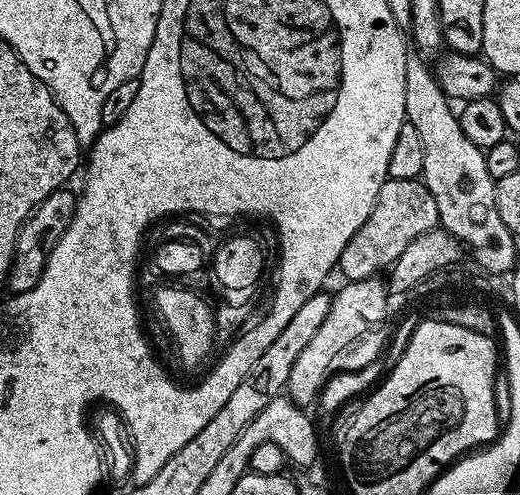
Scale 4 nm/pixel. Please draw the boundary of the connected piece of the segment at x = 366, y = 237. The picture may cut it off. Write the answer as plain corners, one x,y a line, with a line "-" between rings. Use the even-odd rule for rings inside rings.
387,177
384,187
380,187
380,195
376,195
372,215
368,215
368,219
364,219
364,227
360,227
360,231
356,231
356,235
348,239
348,247
340,251
337,272
342,272
346,281
377,277
389,270
396,259
400,259
404,247
408,247
412,239
436,228
439,228
436,201
425,183
421,179
413,181

